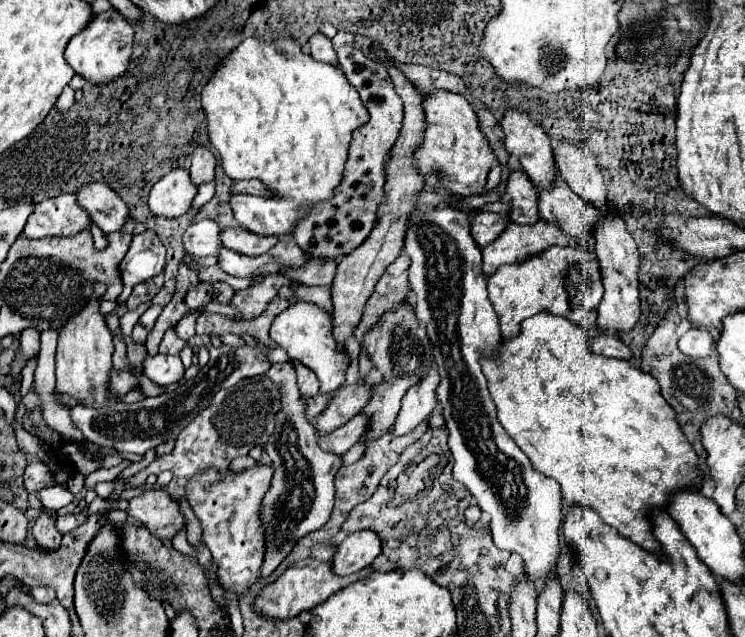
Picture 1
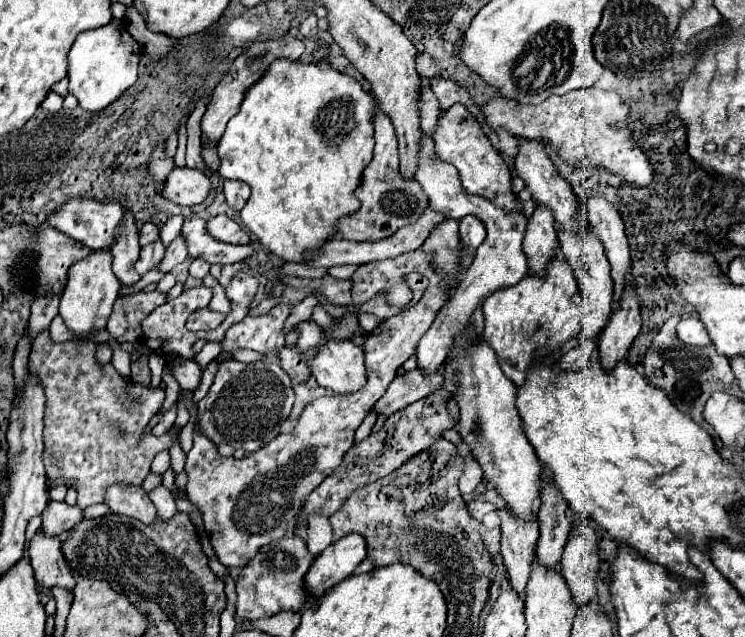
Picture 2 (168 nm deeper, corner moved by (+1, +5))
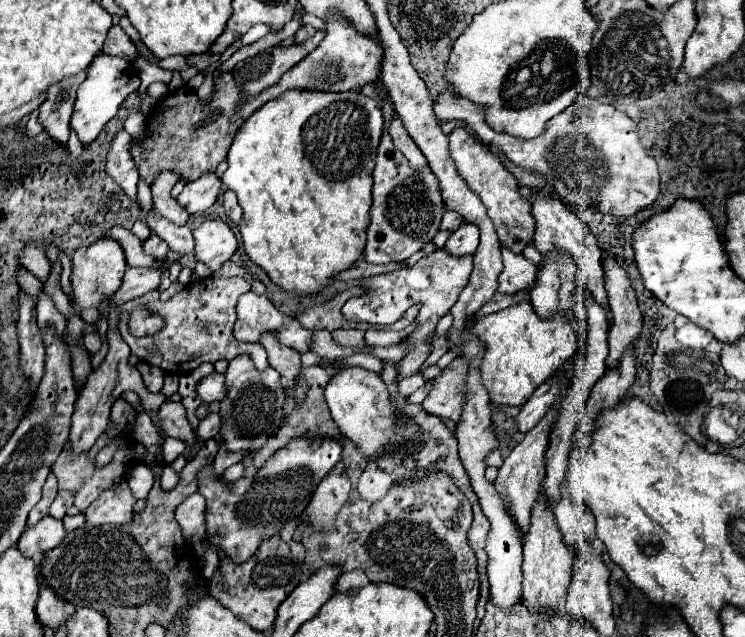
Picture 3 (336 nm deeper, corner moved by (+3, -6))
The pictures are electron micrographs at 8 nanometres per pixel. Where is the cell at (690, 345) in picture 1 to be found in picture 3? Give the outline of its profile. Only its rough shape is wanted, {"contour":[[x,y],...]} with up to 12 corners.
{"contour":[[687,322],[675,336],[687,348],[705,348],[711,332]]}

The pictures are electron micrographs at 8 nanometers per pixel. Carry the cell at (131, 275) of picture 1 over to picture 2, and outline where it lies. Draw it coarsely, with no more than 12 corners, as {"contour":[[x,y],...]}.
{"contour":[[145,223],[139,229],[141,247],[161,237],[155,223]]}

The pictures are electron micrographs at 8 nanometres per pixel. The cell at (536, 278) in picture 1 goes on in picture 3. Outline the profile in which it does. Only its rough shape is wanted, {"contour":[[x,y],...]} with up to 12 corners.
{"contour":[[527,302],[483,316],[491,402],[523,406],[578,348]]}

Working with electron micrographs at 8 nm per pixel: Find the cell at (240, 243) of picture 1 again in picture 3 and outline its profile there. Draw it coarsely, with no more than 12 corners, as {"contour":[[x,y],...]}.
{"contour":[[205,220],[193,230],[195,258],[211,270],[237,250],[223,220]]}

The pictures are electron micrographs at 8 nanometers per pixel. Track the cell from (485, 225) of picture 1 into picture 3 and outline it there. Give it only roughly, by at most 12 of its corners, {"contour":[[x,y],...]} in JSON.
{"contour":[[463,224],[445,242],[453,256],[473,254],[479,230]]}

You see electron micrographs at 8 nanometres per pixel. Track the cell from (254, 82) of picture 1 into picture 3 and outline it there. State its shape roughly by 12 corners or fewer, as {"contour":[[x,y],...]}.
{"contour":[[289,90],[221,180],[247,256],[315,296],[363,254],[379,104]]}

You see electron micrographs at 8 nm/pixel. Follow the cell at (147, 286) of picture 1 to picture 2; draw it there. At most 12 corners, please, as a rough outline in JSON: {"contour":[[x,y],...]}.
{"contour":[[161,241],[143,247],[135,271],[143,277],[163,259]]}

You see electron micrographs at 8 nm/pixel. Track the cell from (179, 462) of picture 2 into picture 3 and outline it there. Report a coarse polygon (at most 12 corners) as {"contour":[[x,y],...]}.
{"contour":[[109,308],[109,352],[75,402],[69,442],[87,452],[109,426],[113,402],[137,392],[159,434],[164,394],[145,388]]}

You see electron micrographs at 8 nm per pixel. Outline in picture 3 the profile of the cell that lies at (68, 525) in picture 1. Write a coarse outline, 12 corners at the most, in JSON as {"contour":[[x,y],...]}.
{"contour":[[45,516],[21,534],[17,546],[37,556],[61,544],[63,522]]}

